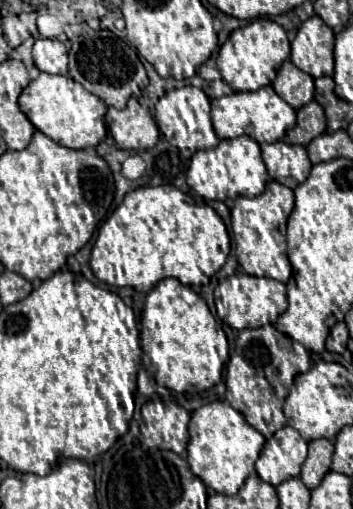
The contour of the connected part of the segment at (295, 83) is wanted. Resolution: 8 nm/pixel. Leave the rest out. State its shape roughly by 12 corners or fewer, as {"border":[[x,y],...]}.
{"border":[[290,60],[272,88],[296,110],[314,98],[314,78]]}

